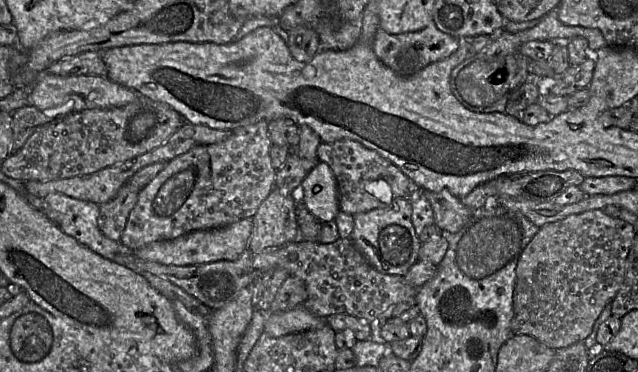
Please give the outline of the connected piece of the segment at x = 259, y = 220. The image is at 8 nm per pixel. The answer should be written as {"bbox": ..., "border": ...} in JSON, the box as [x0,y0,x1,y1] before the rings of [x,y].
{"bbox":[248,187,299,253],"border":[[[275,187],[252,217],[253,228],[248,248],[255,253],[261,253],[266,249],[276,249],[297,241],[299,239],[299,227],[296,207],[297,203],[292,195],[283,194]]]}

